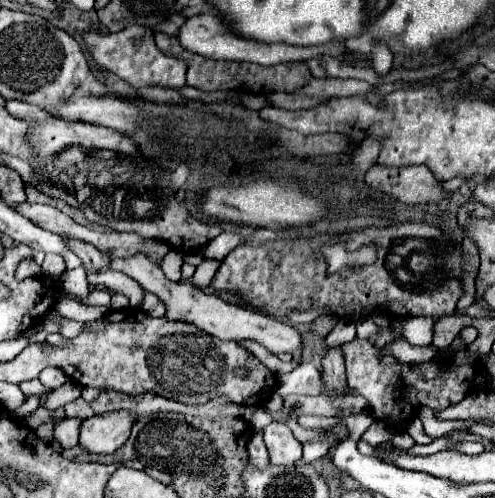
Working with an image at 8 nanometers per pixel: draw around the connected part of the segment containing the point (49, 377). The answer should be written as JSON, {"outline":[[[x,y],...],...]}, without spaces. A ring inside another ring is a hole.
{"outline":[[[54,367],[45,368],[39,375],[41,383],[52,390],[61,387],[68,379],[63,370]]]}

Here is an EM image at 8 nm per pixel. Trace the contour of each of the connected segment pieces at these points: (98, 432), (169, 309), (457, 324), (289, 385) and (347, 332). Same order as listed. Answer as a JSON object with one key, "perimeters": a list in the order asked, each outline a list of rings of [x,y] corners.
{"perimeters":[[[[126,410],[92,416],[84,420],[80,428],[80,446],[84,446],[88,452],[112,454],[130,438],[130,430],[138,418],[138,414]]],[[[132,256],[130,260],[112,260],[110,264],[112,270],[120,270],[134,278],[144,290],[156,294],[164,304],[166,304],[166,314],[164,318],[170,322],[182,320],[188,324],[194,324],[196,328],[208,332],[220,340],[254,340],[268,348],[272,354],[278,355],[280,352],[294,352],[296,346],[304,346],[304,340],[300,334],[286,322],[278,322],[272,316],[264,316],[252,308],[242,308],[236,304],[228,304],[226,300],[206,294],[204,290],[196,288],[190,282],[170,282],[160,268],[154,268],[146,256]]],[[[444,316],[434,326],[434,346],[438,350],[444,350],[452,344],[452,340],[460,334],[462,328],[470,326],[472,318],[468,316]]],[[[304,362],[296,370],[280,376],[280,384],[278,384],[280,396],[288,396],[288,394],[318,396],[322,392],[324,392],[324,382],[320,378],[318,368],[312,362]]],[[[339,319],[333,330],[326,336],[324,346],[331,348],[344,344],[356,336],[355,324],[345,319]]]]}

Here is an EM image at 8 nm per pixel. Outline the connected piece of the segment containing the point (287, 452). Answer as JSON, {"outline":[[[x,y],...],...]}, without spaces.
{"outline":[[[272,422],[266,426],[263,429],[263,440],[272,464],[296,464],[302,456],[302,444],[292,436],[290,428],[284,423]]]}

